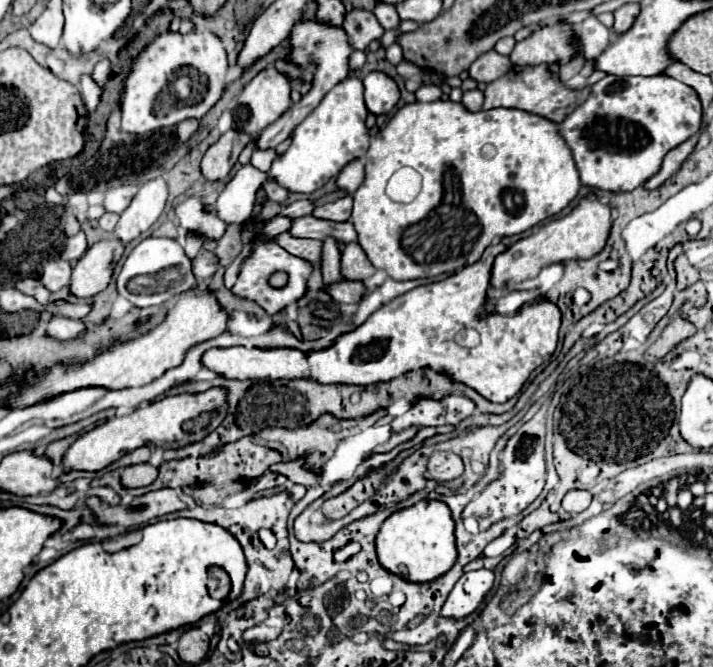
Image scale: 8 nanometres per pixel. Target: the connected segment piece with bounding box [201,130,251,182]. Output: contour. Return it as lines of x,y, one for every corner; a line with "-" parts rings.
229,130
225,132
203,156
201,172
207,182
221,182
229,176
231,168
235,166
239,152
251,142
249,134

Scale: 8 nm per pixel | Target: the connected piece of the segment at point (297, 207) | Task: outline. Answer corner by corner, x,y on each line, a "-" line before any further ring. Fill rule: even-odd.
299,200
299,202
293,202
293,204
285,206
281,214
291,216
291,218
301,218
301,216
311,214
315,208
317,208
317,202
315,200

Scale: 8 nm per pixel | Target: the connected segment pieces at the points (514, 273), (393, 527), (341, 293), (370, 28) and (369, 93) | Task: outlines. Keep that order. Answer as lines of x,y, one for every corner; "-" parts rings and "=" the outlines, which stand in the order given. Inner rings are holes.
583,198
567,216
551,220
549,224
537,228
537,232
533,236
519,240
505,254
499,254
495,258
495,264
493,264
491,286
493,288
513,286
513,284
523,282
527,278
535,278
549,264
567,262
567,260
581,260
581,258
591,258
591,256
599,254
607,244
611,224
613,224
611,206
601,204
599,200
=
421,500
411,508
403,508
385,520
377,534
379,564
407,582
433,582
449,572
457,560
453,530
451,510
439,500
=
341,280
337,284
331,284
325,290
331,294
335,302
341,302
341,304
359,304
363,294
367,292
363,282
351,282
351,280
=
367,10
349,12
341,28
347,32
347,40
351,40
351,46
355,50
365,50
369,42
379,40
385,32
383,26
377,22
377,18
=
371,72
363,80
365,84
365,104
367,110
375,116
389,114
397,100
399,100
399,88
397,84
383,72

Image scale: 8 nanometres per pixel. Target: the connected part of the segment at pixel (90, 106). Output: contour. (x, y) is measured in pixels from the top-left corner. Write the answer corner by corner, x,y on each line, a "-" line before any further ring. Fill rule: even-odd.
83,76
81,78
81,84
79,84
79,90
81,90
81,96
83,96
83,102
85,102
87,112
95,112
99,100
101,100
99,86
91,80
91,76

